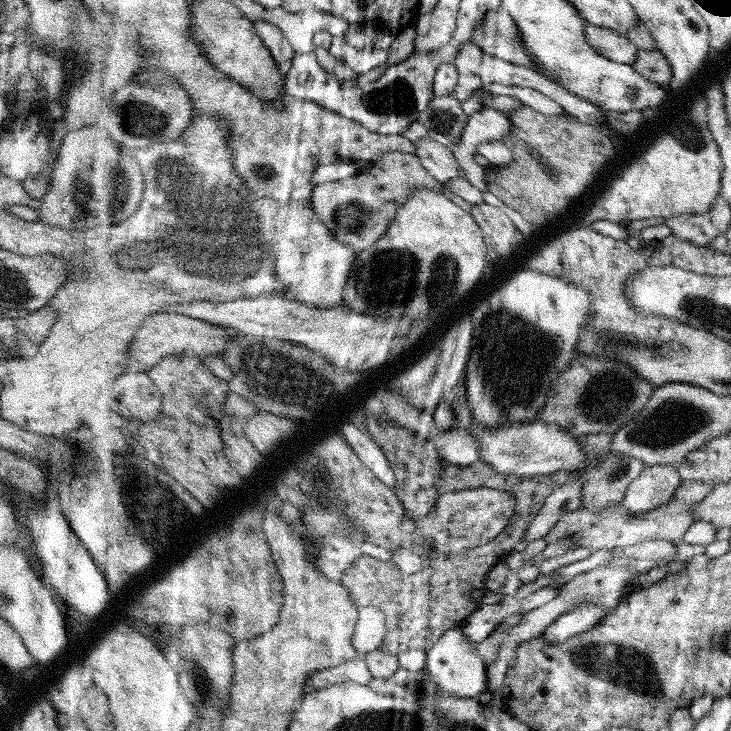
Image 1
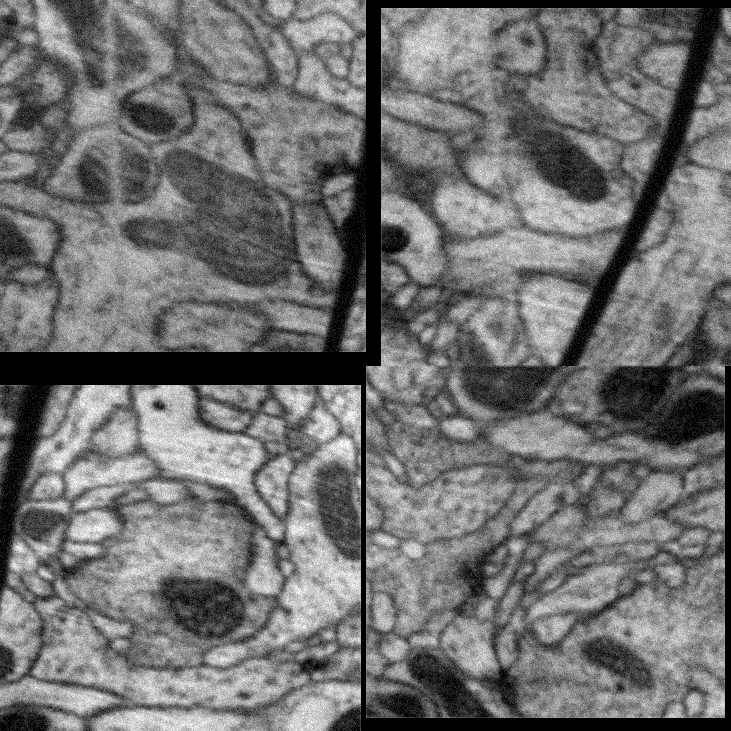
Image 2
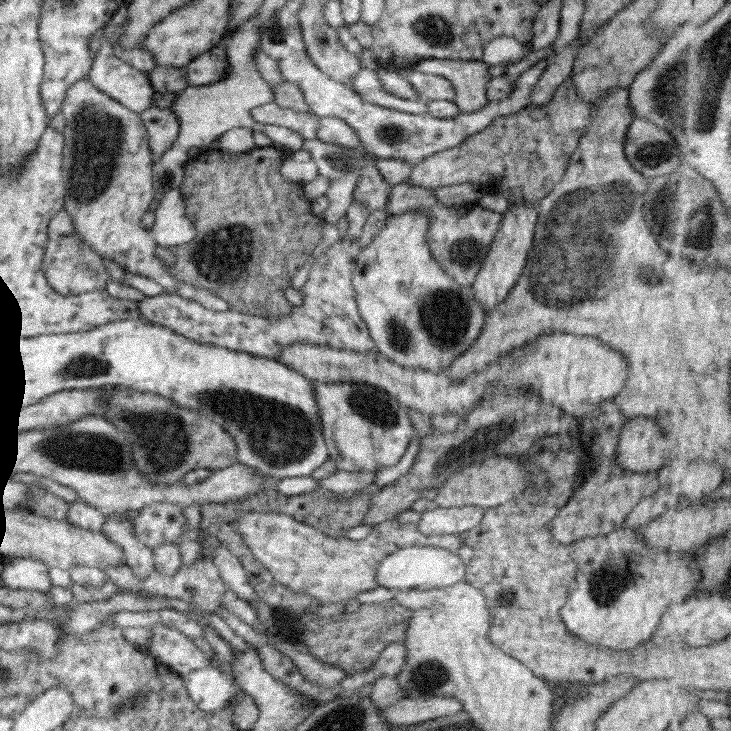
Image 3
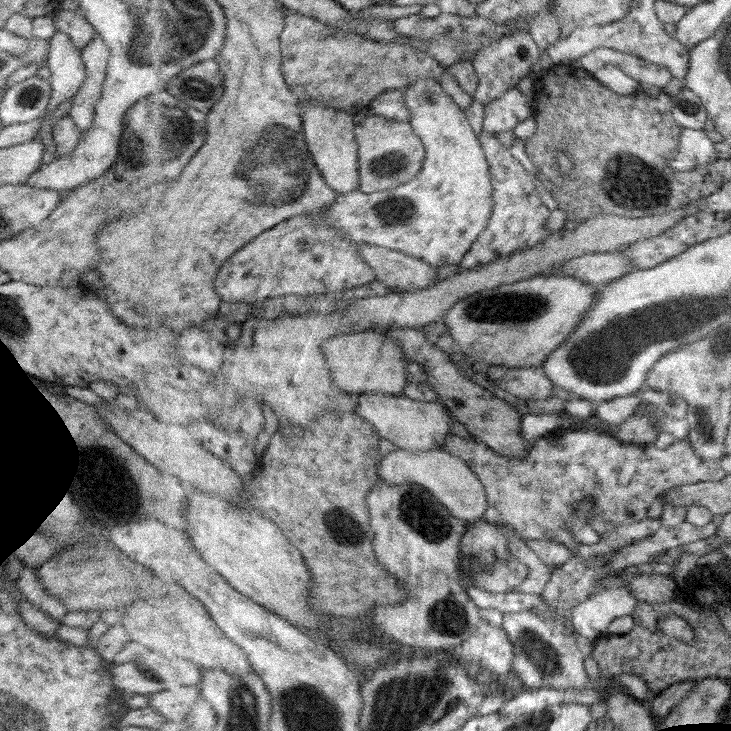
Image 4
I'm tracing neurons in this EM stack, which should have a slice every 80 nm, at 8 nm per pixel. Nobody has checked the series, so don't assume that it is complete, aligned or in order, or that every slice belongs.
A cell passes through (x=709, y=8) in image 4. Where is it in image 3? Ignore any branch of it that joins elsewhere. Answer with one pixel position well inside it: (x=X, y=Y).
(x=131, y=90)

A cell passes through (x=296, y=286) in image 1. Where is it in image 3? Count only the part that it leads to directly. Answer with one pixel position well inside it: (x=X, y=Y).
(x=504, y=261)

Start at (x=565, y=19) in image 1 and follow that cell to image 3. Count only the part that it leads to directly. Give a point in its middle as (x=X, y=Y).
(x=203, y=113)

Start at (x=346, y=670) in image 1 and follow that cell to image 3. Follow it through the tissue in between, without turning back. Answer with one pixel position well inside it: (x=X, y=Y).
(x=405, y=713)

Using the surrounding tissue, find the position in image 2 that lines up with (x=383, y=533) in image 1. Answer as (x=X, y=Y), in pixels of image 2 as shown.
(x=388, y=515)

